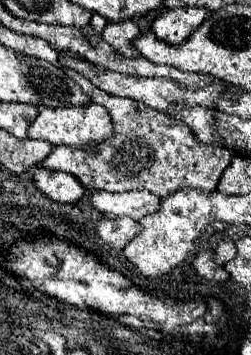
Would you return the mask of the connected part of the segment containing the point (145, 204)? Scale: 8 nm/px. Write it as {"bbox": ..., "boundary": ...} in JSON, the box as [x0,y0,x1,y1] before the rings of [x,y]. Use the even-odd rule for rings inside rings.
{"bbox":[92,190,160,220],"boundary":[[[136,190],[136,192],[92,192],[92,206],[104,212],[106,216],[128,216],[134,220],[144,218],[146,214],[152,214],[158,210],[160,198],[150,194],[148,190]]]}

